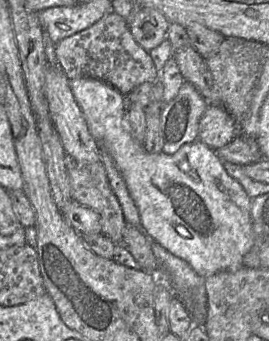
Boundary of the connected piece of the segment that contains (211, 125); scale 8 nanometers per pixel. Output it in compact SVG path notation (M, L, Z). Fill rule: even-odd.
M208 104L199 121L198 140L216 151L237 136L237 122L221 105Z

